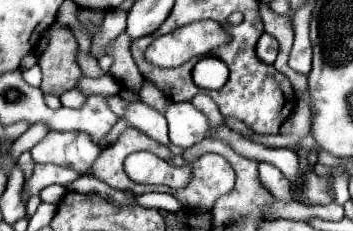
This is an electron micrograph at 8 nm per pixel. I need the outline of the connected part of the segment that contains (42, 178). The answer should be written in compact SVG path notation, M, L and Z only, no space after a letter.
M37 164L35 174L29 182L29 198L39 194L45 186L51 186L51 184L67 186L67 184L75 182L77 178L79 178L79 174L75 174L75 170L71 170L71 168L61 168L55 164Z

